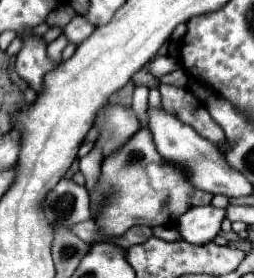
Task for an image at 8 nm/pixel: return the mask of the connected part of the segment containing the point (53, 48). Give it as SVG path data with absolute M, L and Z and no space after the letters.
M61 33L53 43L49 43L47 45L47 53L49 53L49 57L53 57L53 61L57 61L57 63L61 63L61 51L65 49L65 45L67 45L69 41L67 41L67 37Z

